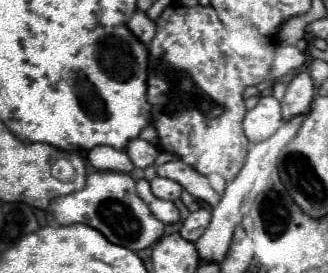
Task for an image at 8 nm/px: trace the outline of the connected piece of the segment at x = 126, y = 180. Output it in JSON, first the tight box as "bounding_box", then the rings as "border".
{"bounding_box":[48,172,166,252],"border":[[[92,172],[84,190],[52,200],[48,210],[62,226],[88,224],[102,232],[112,244],[120,244],[134,252],[152,246],[156,240],[160,240],[160,236],[164,236],[166,228],[160,220],[156,220],[156,216],[152,216],[148,206],[136,194],[136,182],[122,172]]]}

